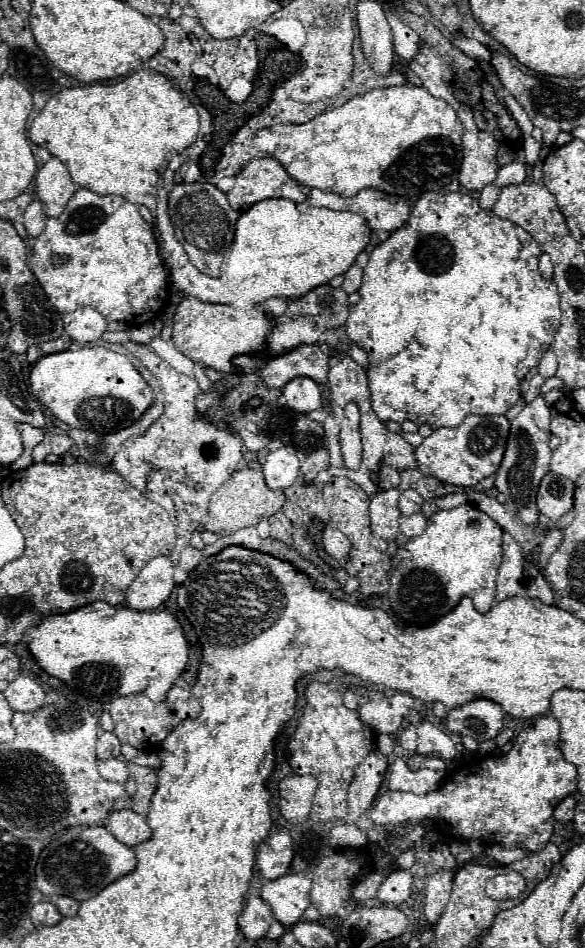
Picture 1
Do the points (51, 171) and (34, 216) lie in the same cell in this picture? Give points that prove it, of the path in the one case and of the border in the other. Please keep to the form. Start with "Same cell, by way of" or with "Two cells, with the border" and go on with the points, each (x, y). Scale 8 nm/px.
Two cells, with the border (34, 196), (37, 196), (42, 201), (44, 214), (46, 214), (46, 216), (49, 217)

